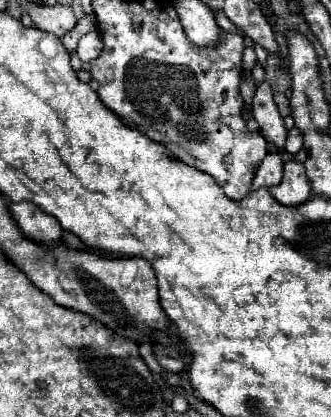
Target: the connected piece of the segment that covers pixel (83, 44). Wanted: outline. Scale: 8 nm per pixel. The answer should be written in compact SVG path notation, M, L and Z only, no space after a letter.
M91 31L81 37L77 47L77 55L81 57L81 61L93 61L101 51L103 51L103 41L97 31Z

